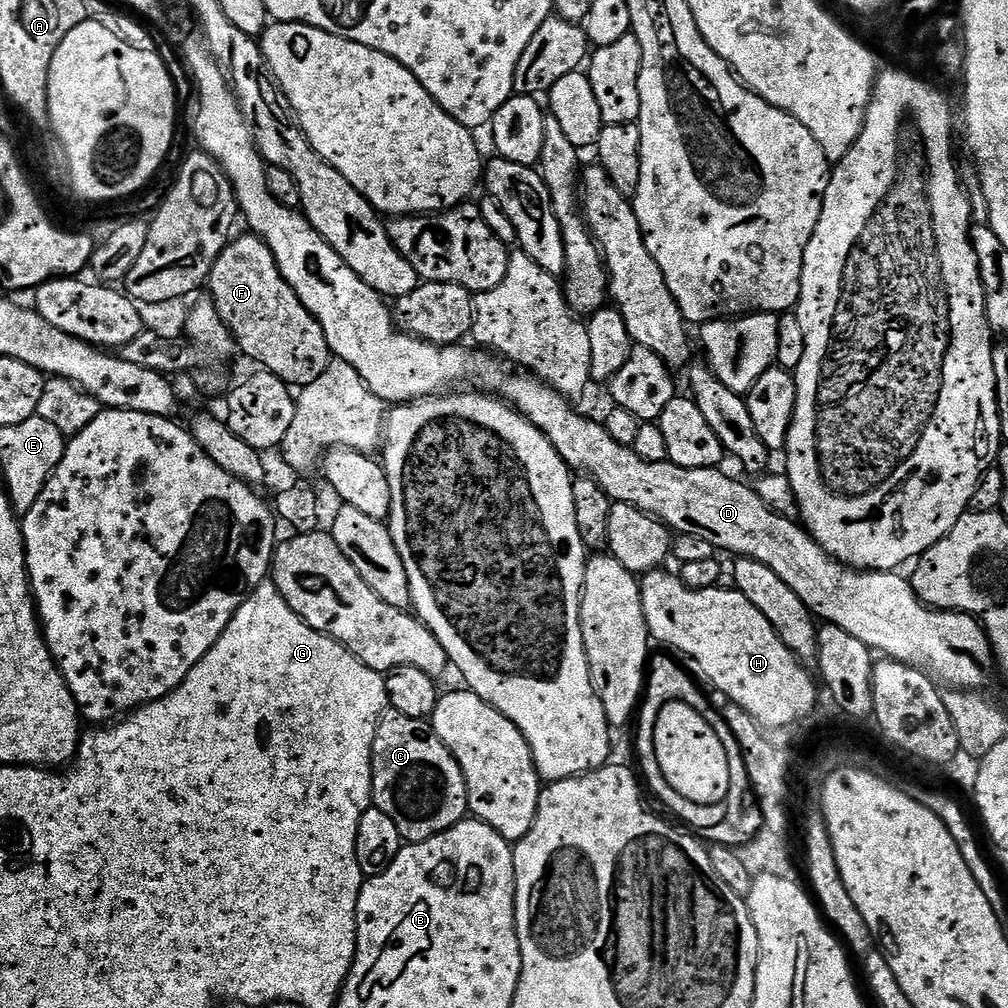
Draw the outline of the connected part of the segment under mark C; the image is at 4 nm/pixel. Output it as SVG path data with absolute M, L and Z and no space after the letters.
M387 711L380 717L372 747L372 804L398 826L401 841L417 844L450 830L469 815L466 778L450 750L434 734L428 720L406 718L406 714Z

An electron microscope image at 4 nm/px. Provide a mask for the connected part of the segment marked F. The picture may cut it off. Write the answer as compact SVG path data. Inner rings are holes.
M243 235L229 241L212 267L208 279L212 304L232 331L237 349L244 351L256 366L273 372L289 386L314 382L330 359L326 334L282 278L270 248L256 236Z

